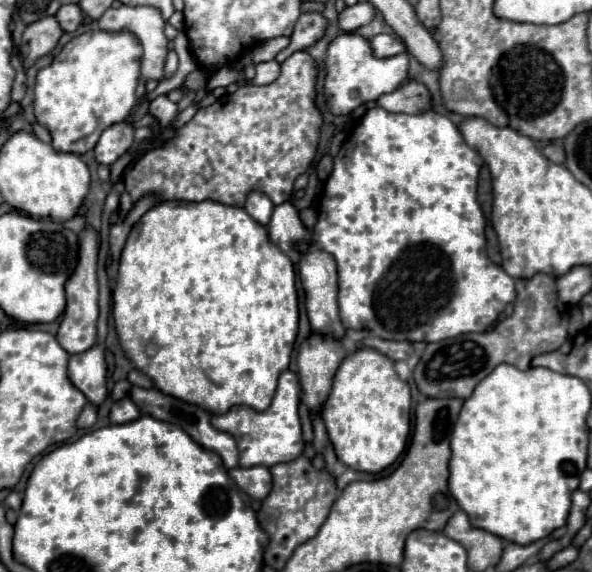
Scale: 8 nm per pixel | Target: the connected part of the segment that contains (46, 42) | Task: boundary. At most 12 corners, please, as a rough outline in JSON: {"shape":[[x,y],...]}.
{"shape":[[55,17],[23,31],[23,67],[55,49],[63,31]]}

